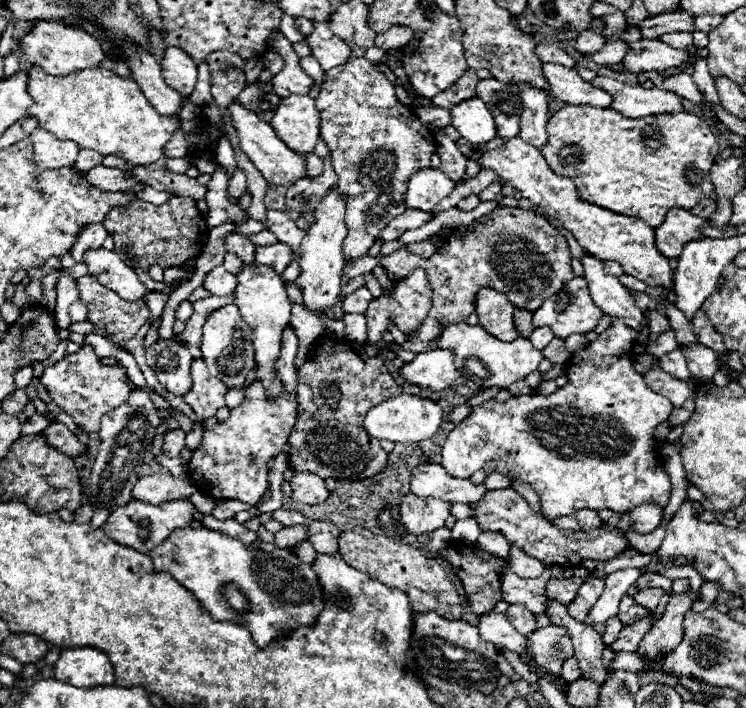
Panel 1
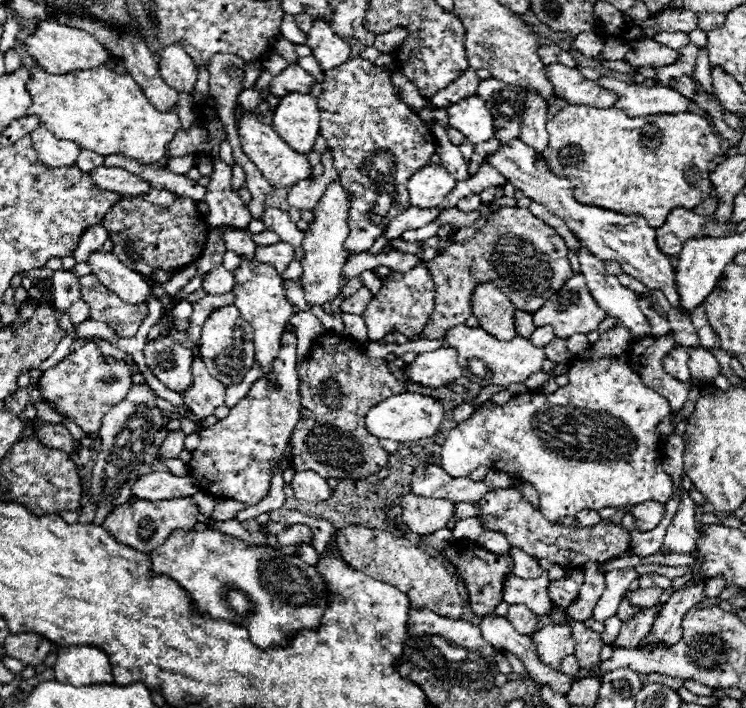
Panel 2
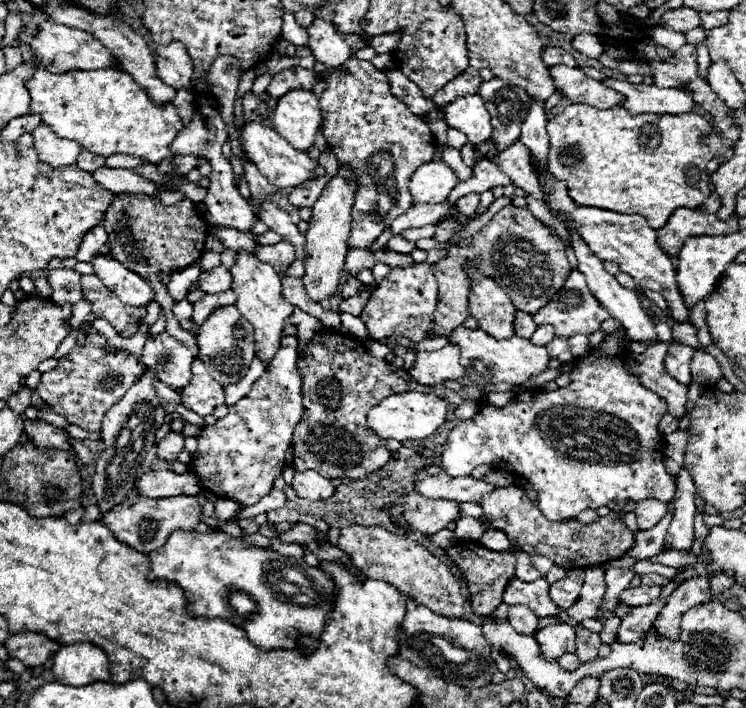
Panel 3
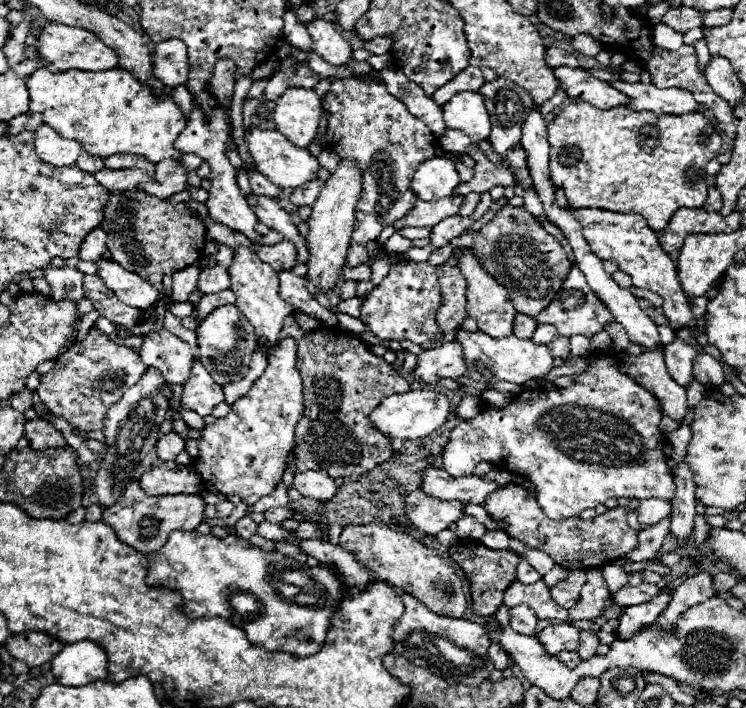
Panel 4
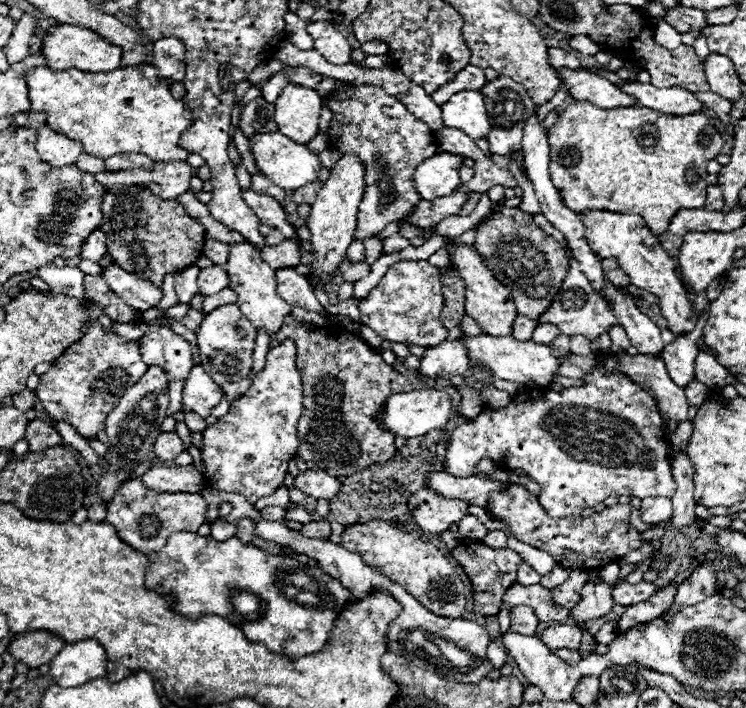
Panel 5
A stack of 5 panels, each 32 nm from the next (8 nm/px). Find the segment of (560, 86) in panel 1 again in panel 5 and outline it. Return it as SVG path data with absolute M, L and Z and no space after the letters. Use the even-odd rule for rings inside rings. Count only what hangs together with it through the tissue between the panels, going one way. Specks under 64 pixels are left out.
M558 68L556 70L564 86L568 86L568 94L576 102L590 102L598 108L610 110L618 106L632 106L634 98L624 94L616 84L612 84L606 78L600 78L596 74L590 74L586 70L568 70L568 68Z

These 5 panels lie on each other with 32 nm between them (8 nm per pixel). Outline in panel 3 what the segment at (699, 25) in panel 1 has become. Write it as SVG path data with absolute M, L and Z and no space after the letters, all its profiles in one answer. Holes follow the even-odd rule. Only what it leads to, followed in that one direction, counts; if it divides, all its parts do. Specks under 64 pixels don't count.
M706 12L706 14L700 14L700 20L702 20L700 28L702 30L712 30L716 26L722 26L722 24L726 24L728 14L730 12Z

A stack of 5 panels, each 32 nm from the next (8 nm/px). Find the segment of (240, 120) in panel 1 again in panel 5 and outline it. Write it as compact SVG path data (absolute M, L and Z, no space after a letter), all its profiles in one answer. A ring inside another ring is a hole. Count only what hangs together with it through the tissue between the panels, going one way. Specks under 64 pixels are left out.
M280 132L254 134L250 140L252 140L250 152L256 160L260 174L270 178L276 186L280 186L284 190L296 190L296 188L302 188L304 184L318 180L318 172L322 166L318 162L318 156L314 156L306 146L298 146L296 142L292 142L290 138L286 138Z

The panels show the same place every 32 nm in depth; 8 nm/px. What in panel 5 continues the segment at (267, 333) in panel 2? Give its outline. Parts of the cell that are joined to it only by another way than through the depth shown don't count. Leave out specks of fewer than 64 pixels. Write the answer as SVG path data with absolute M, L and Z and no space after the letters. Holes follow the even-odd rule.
M232 244L230 246L230 260L226 264L226 272L230 276L230 288L234 288L234 292L238 292L238 308L242 308L242 314L256 326L256 330L266 330L268 336L276 336L278 328L282 326L282 320L286 314L290 314L292 306L286 304L276 288L276 272L260 258L260 252L256 246L252 244Z

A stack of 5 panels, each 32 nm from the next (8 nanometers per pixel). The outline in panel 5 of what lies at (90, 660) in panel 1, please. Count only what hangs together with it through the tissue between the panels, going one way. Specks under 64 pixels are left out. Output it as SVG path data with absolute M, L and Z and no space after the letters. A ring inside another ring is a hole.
M96 640L66 644L50 662L50 674L58 686L82 686L106 676L106 652Z

